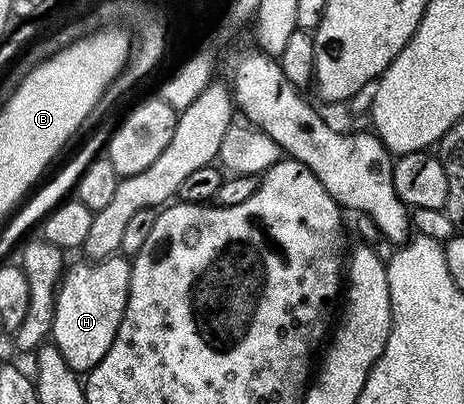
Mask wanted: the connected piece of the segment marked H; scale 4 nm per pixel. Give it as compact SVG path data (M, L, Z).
M122 255L109 256L105 260L87 261L73 266L70 265L62 275L58 284L55 321L55 345L62 352L67 364L76 373L83 374L94 368L102 360L104 354L110 349L118 332L119 322L125 313L126 298L129 296L130 261Z

